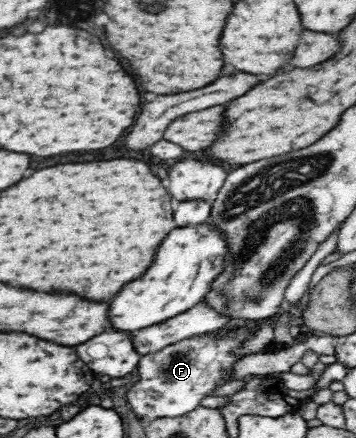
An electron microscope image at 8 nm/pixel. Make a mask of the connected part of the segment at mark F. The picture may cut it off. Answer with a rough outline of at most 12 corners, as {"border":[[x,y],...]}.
{"border":[[257,328],[143,354],[128,406],[144,422],[194,411]]}

